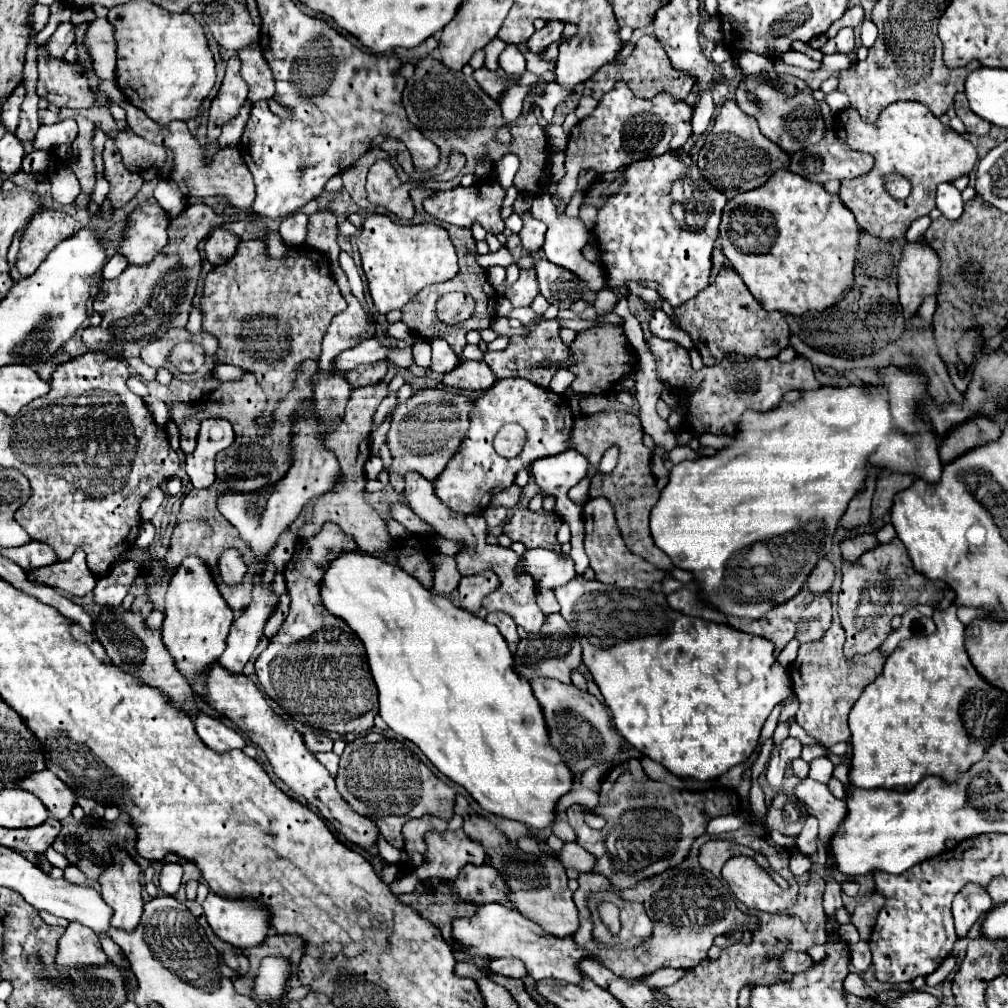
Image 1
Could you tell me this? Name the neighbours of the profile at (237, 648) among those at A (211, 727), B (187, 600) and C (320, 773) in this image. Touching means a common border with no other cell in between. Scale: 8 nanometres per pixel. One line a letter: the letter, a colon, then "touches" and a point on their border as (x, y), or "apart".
A: apart
B: touches (225, 642)
C: touches (228, 671)

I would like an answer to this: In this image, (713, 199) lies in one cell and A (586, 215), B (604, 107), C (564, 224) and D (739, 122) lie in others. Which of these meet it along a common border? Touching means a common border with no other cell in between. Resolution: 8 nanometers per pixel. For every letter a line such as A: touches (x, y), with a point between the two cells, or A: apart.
A: touches (596, 221)
B: touches (651, 156)
C: touches (604, 269)
D: touches (708, 182)

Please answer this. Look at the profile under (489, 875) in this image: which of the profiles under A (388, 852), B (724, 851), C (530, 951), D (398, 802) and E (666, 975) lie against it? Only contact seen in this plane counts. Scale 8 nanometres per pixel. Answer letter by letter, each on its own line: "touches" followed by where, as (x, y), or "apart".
A: apart
B: apart
C: touches (497, 904)
D: apart
E: apart

